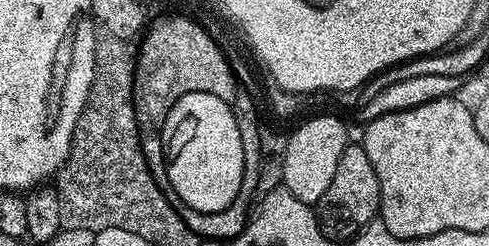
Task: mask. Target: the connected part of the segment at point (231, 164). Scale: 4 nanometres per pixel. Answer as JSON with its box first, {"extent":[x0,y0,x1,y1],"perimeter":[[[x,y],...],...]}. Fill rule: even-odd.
{"extent":[162,92,245,215],"perimeter":[[[189,92],[173,104],[172,111],[164,122],[162,138],[166,154],[167,178],[171,185],[170,193],[174,197],[175,195],[179,197],[189,209],[196,210],[199,214],[222,215],[223,210],[233,204],[241,188],[243,175],[245,141],[238,131],[232,103],[219,99],[209,92]]]}

